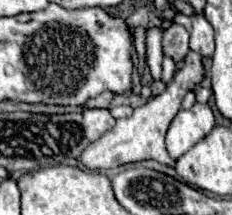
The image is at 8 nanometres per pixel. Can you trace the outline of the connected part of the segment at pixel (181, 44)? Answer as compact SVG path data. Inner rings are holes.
M170 24L170 28L164 32L164 38L162 38L162 50L164 50L164 56L170 56L174 62L182 62L188 52L186 28L178 24Z

